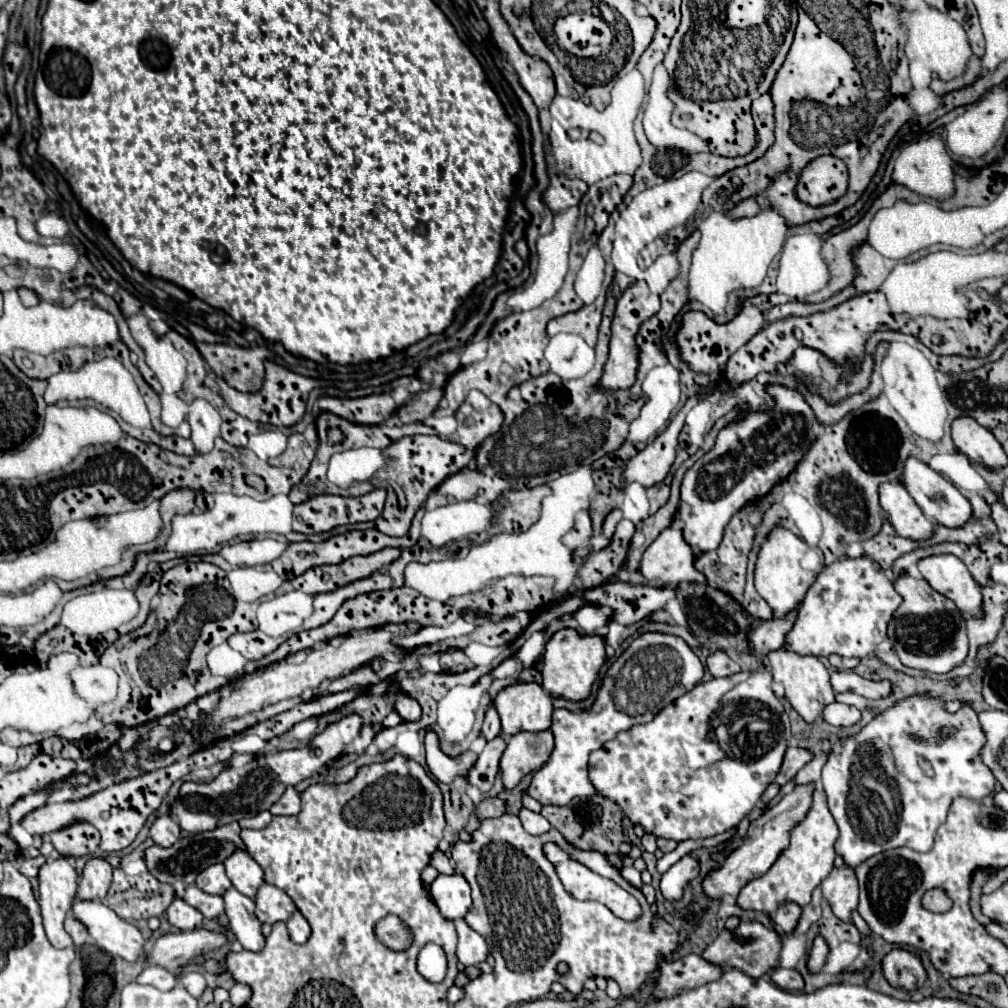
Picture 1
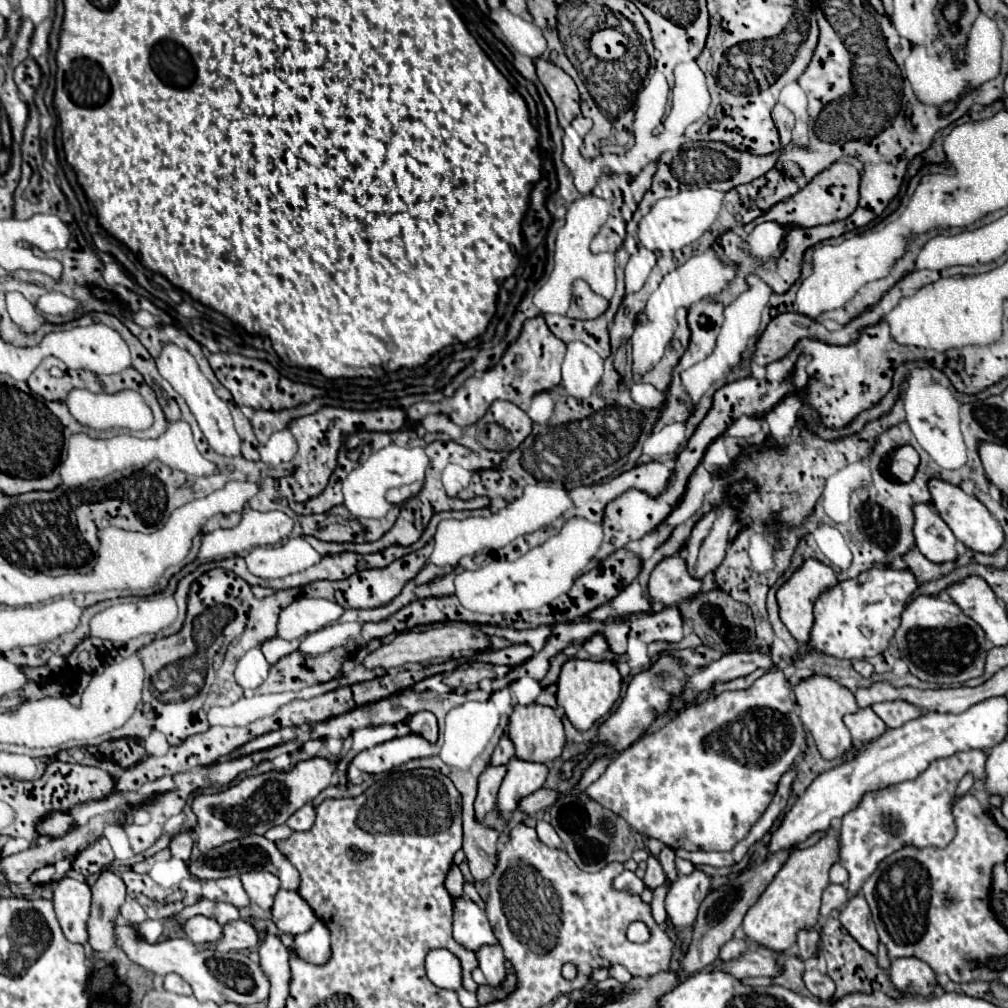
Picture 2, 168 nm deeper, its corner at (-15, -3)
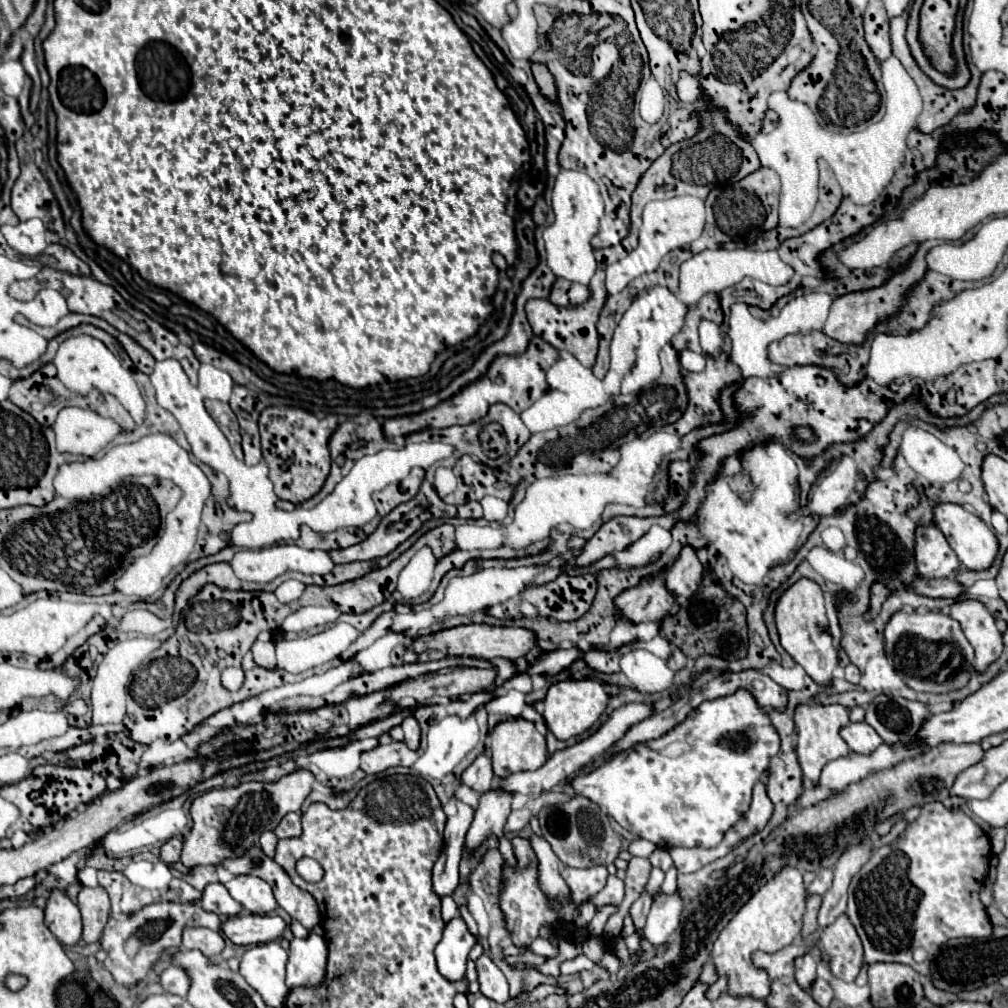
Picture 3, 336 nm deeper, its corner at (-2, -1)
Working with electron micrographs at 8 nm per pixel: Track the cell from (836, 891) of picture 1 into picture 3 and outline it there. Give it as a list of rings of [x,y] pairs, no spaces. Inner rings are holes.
[[[846,914],[838,916],[834,924],[826,926],[820,936],[820,950],[830,960],[832,976],[846,982],[854,982],[862,966],[862,942],[854,930],[854,924]]]

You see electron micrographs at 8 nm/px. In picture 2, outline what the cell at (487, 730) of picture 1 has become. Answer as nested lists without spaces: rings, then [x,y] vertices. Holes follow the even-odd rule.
[[[507,734],[501,736],[493,756],[491,756],[491,766],[501,766],[507,764],[515,756],[515,748],[511,748],[511,740],[507,740]]]

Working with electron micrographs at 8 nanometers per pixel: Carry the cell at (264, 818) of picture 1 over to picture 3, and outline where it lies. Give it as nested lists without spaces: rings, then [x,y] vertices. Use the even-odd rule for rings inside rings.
[[[266,832],[266,834],[262,834],[262,838],[260,838],[260,846],[262,846],[262,850],[264,850],[264,854],[266,856],[274,856],[274,850],[276,850],[276,842],[278,842],[278,838],[276,838],[276,834],[274,832]]]

